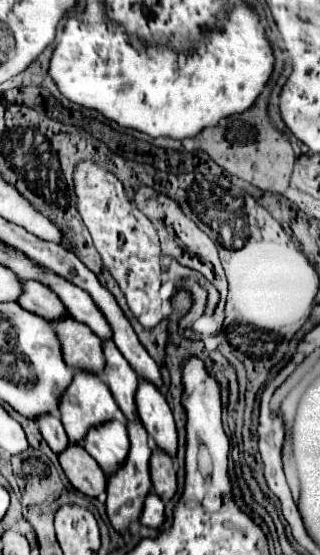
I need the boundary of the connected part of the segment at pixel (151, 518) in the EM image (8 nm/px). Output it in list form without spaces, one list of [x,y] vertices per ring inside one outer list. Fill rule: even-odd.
[[[149,491],[145,495],[143,503],[143,513],[141,513],[141,523],[149,527],[159,527],[163,523],[163,501],[155,491]]]

